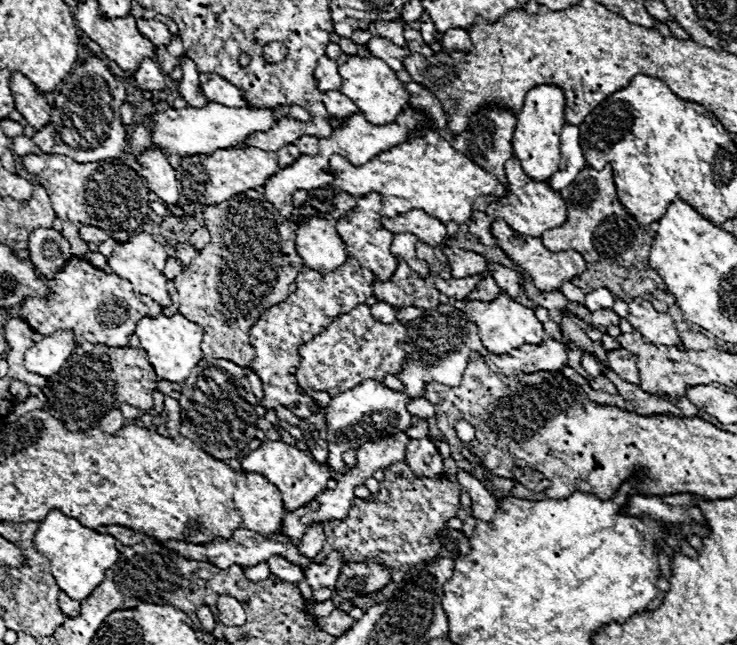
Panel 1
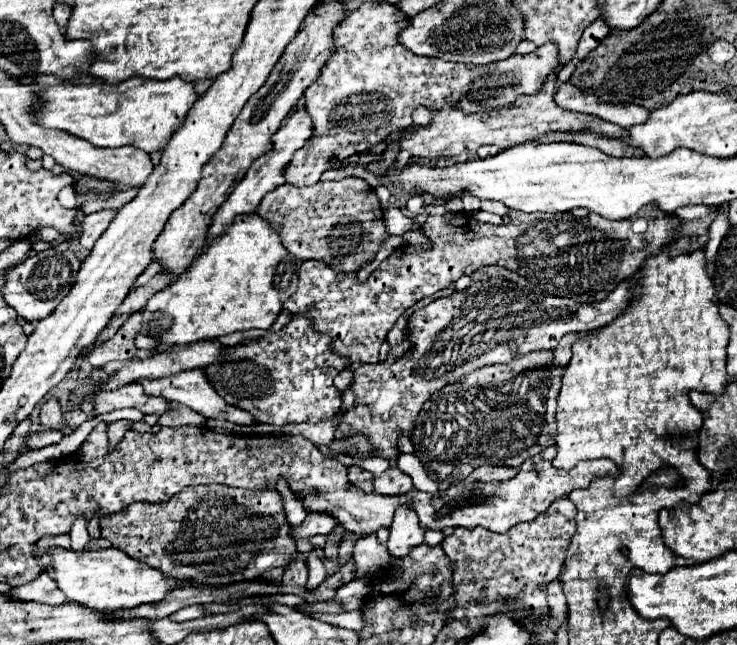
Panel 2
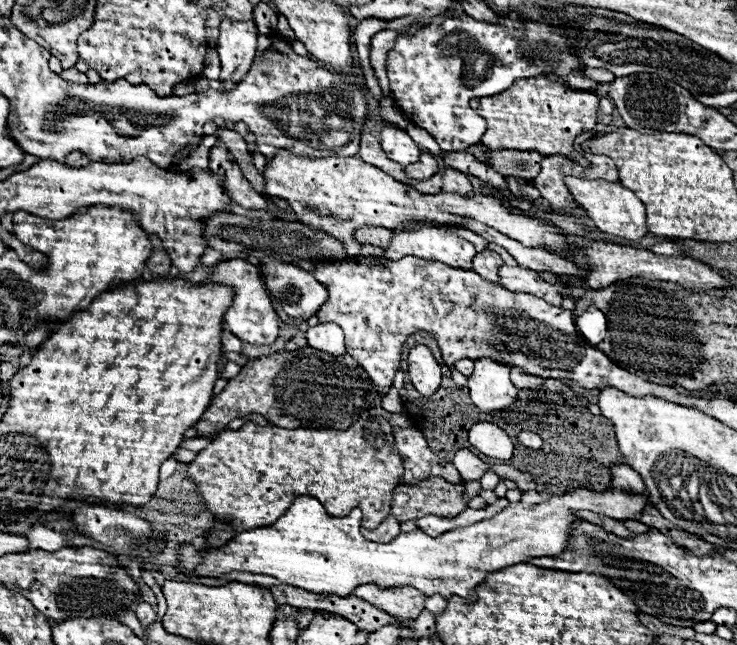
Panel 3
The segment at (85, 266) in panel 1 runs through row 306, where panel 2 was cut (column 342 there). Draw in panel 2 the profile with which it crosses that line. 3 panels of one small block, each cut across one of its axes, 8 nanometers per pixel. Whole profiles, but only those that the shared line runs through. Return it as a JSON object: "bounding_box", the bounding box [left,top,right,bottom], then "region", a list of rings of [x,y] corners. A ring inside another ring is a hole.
{"bounding_box":[284,2,560,186],"region":[[[366,2],[352,14],[348,14],[332,32],[334,38],[334,56],[322,66],[322,72],[318,80],[306,90],[306,110],[314,120],[314,134],[306,142],[304,148],[300,148],[288,168],[284,170],[286,182],[294,186],[312,186],[320,180],[322,172],[330,170],[330,160],[346,160],[352,154],[370,150],[372,146],[388,140],[390,134],[408,130],[414,126],[412,112],[418,106],[426,106],[428,110],[436,110],[442,106],[454,106],[460,108],[464,114],[476,114],[484,112],[488,108],[500,108],[514,104],[516,96],[522,94],[536,94],[540,92],[540,86],[544,86],[544,80],[548,80],[550,74],[558,72],[560,60],[558,60],[558,48],[554,42],[548,42],[540,48],[536,48],[532,54],[516,54],[502,62],[494,62],[488,66],[474,66],[474,64],[454,64],[444,62],[436,58],[426,58],[408,52],[400,42],[398,36],[402,28],[410,24],[410,18],[400,12],[400,8],[388,4],[388,2]]]}

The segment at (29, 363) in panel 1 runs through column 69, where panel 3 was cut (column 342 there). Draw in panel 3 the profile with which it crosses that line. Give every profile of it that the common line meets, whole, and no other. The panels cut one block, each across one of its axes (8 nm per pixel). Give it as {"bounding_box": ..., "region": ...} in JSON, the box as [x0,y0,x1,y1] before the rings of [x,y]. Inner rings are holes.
{"bounding_box":[306,322,346,356],"region":[[[324,322],[318,324],[314,328],[306,330],[306,340],[308,346],[332,354],[332,356],[344,356],[346,348],[344,348],[344,332],[340,326],[332,324],[332,322]]]}

